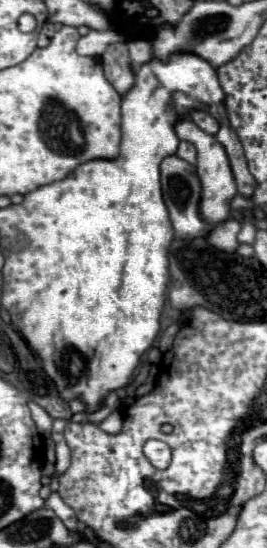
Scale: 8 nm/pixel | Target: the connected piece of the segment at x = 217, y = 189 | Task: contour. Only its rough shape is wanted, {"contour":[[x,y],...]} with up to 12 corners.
{"contour":[[187,118],[179,140],[197,148],[201,214],[227,220],[237,194],[225,148]]}

